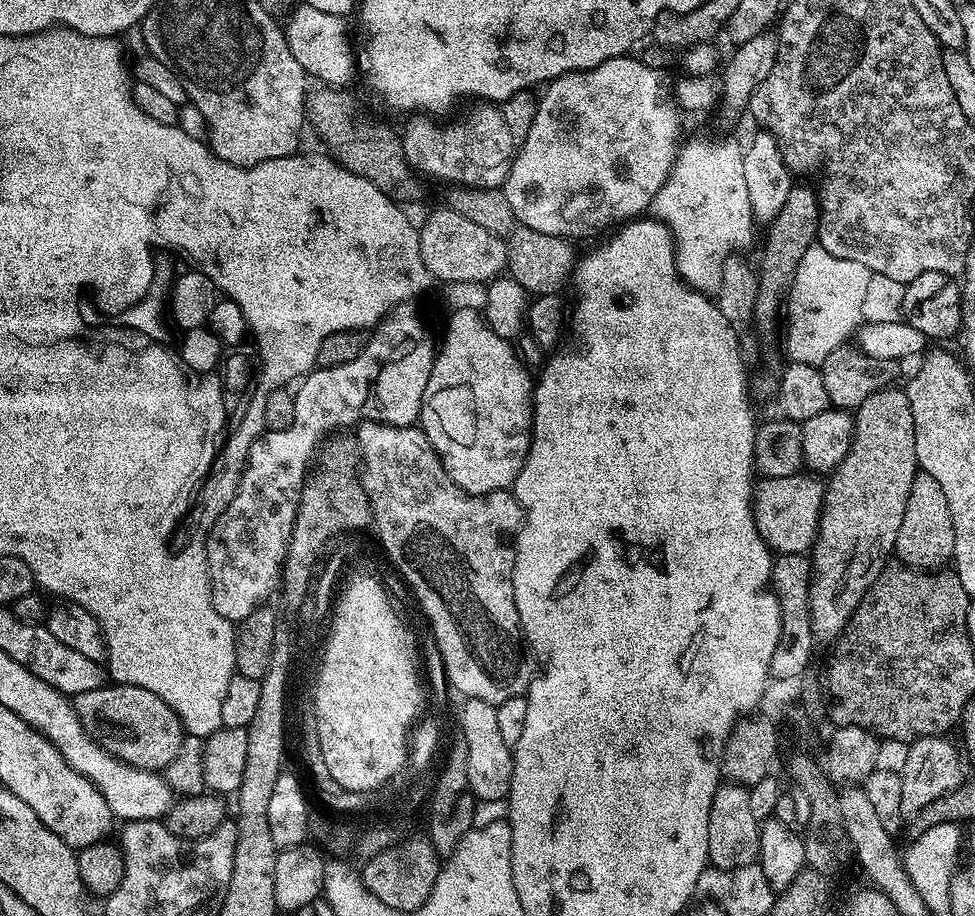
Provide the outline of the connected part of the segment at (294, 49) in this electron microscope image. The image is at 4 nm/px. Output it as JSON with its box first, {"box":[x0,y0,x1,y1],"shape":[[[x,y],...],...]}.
{"box":[283,2,354,86],"shape":[[[307,2],[300,5],[288,16],[288,24],[283,25],[284,37],[290,46],[290,54],[298,66],[309,77],[312,76],[324,86],[344,86],[344,83],[354,72],[354,50],[348,46],[348,40],[344,37],[345,17],[325,14],[323,10],[314,10]]]}

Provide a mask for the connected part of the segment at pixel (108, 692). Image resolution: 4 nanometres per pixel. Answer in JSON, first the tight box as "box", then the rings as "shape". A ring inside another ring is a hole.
{"box":[74,682,186,772],"shape":[[[108,682],[103,688],[86,690],[81,696],[75,697],[74,707],[82,726],[109,754],[147,772],[160,772],[165,769],[178,754],[178,748],[182,746],[186,735],[184,726],[176,717],[174,709],[166,706],[166,702],[158,698],[158,694],[150,690],[142,690],[142,686]]]}

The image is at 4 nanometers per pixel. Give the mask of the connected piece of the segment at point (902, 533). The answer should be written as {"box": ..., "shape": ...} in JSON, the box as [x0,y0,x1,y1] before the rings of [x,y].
{"box":[894,475,954,570],"shape":[[[917,475],[914,486],[910,486],[910,498],[906,498],[906,514],[902,514],[902,527],[898,530],[894,556],[905,568],[940,570],[951,561],[954,554],[954,522],[950,518],[950,506],[946,506],[946,494],[934,478]]]}

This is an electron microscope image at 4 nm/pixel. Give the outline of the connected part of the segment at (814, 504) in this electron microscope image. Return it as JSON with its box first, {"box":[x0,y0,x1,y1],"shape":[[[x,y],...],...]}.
{"box":[752,470,825,553],"shape":[[[804,470],[782,478],[770,476],[755,485],[752,493],[754,522],[758,526],[758,534],[762,534],[773,553],[807,553],[815,544],[820,529],[825,487],[825,481],[819,475]]]}

